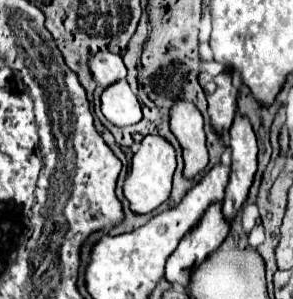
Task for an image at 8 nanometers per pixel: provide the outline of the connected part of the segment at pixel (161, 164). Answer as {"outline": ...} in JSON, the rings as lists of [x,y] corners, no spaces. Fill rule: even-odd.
{"outline":[[[145,135],[139,151],[133,155],[131,171],[127,175],[123,193],[131,203],[131,209],[135,213],[149,213],[157,209],[163,201],[167,201],[171,193],[171,179],[175,171],[175,149],[167,139],[161,139],[161,135]]]}

